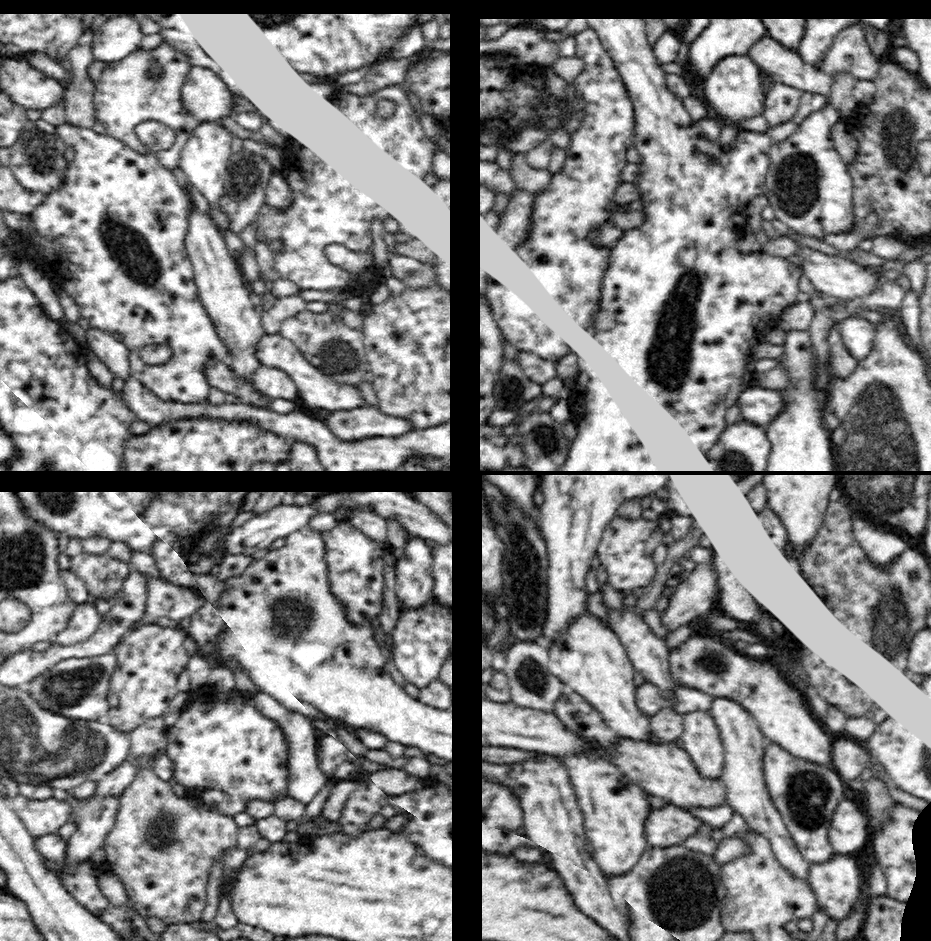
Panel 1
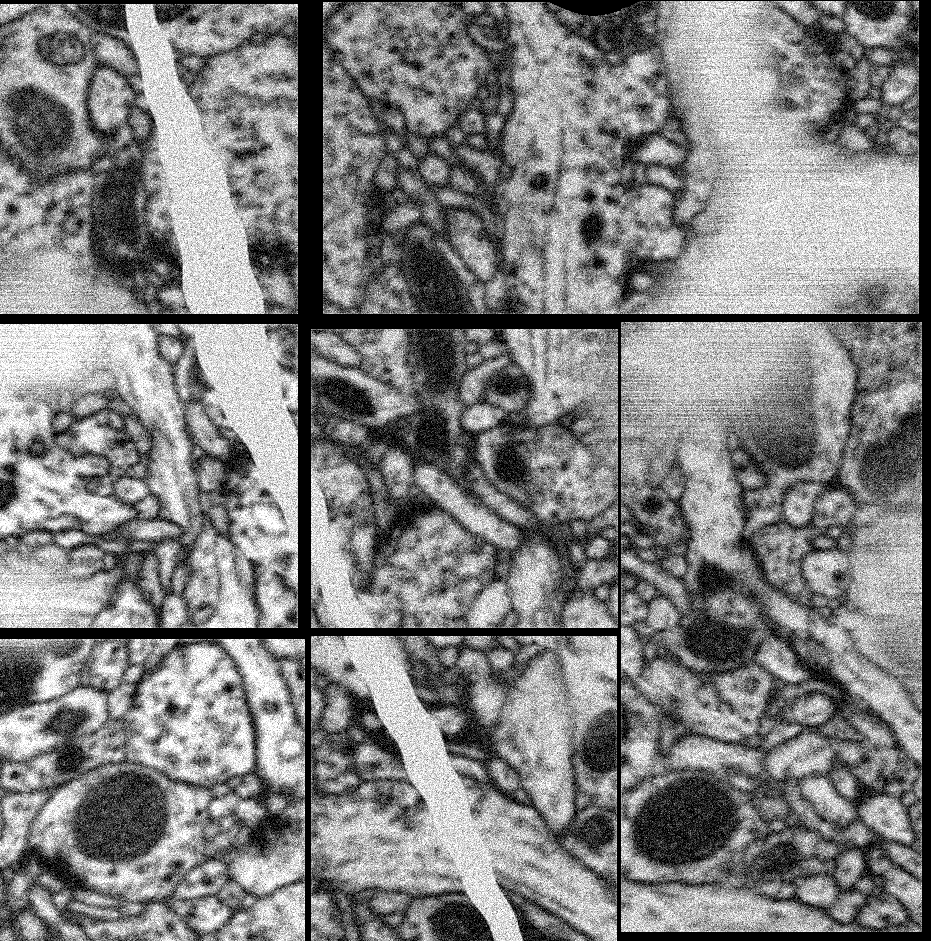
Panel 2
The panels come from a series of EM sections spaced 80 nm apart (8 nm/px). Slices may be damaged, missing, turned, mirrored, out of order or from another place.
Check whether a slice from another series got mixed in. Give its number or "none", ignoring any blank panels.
none

